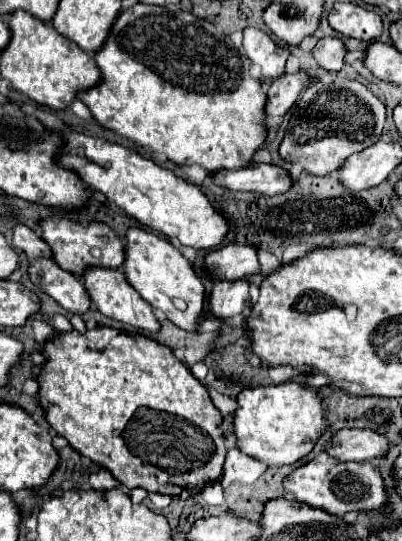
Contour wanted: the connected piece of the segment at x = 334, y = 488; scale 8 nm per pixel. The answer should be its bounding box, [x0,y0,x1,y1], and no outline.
[284,453,386,517]

